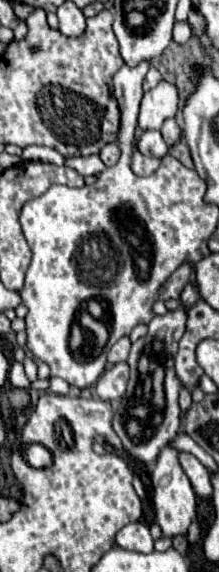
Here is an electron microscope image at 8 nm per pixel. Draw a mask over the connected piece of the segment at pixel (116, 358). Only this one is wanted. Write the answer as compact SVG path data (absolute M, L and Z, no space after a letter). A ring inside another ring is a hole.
M123 336L121 340L117 340L117 344L113 344L113 348L109 350L109 362L115 364L115 362L125 362L127 356L129 356L129 350L131 350L131 340L127 336Z

